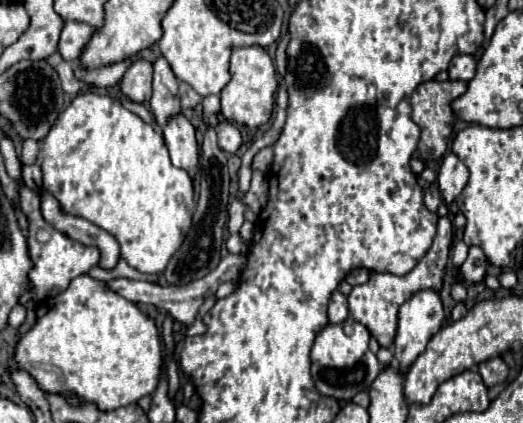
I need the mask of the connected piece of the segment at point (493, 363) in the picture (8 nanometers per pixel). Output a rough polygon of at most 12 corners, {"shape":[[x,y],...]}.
{"shape":[[501,359],[479,365],[487,387],[505,383],[507,365]]}

